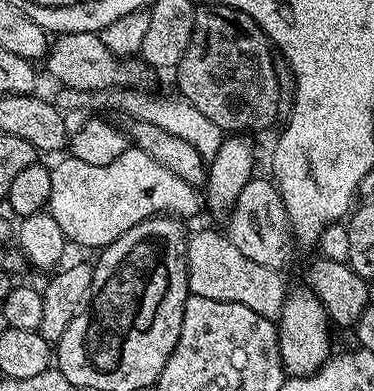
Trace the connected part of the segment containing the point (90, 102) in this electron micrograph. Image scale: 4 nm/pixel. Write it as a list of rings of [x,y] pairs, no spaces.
[[[136,86],[98,89],[95,92],[79,92],[64,88],[61,93],[59,103],[66,112],[81,109],[87,111],[86,113],[93,113],[98,110],[96,107],[121,109],[123,112],[131,114],[132,118],[153,123],[153,125],[165,129],[167,133],[171,133],[193,145],[204,159],[211,159],[225,138],[224,130],[216,127],[211,119],[200,114],[192,104],[177,95],[172,95],[173,97],[150,95],[147,89]]]

